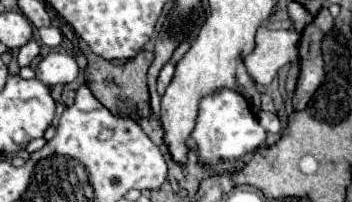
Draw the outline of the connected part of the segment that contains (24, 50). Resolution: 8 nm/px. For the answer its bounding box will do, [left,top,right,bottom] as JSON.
[18,38,40,66]

